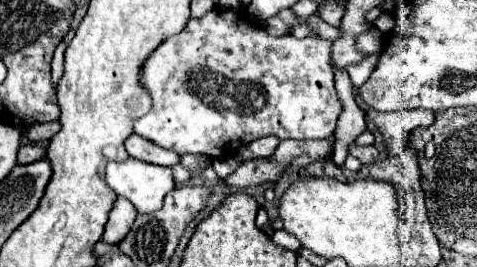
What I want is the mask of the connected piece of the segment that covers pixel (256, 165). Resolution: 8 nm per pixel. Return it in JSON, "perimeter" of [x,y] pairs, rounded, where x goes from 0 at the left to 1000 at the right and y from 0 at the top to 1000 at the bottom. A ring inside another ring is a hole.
{"perimeter":[[[600,521],[583,543],[583,558],[566,588],[524,596],[503,610],[503,625],[474,663],[474,685],[486,700],[524,700],[562,678],[583,678],[608,625],[621,588],[650,588],[654,603],[679,603],[696,581],[696,528],[616,528]]]}

